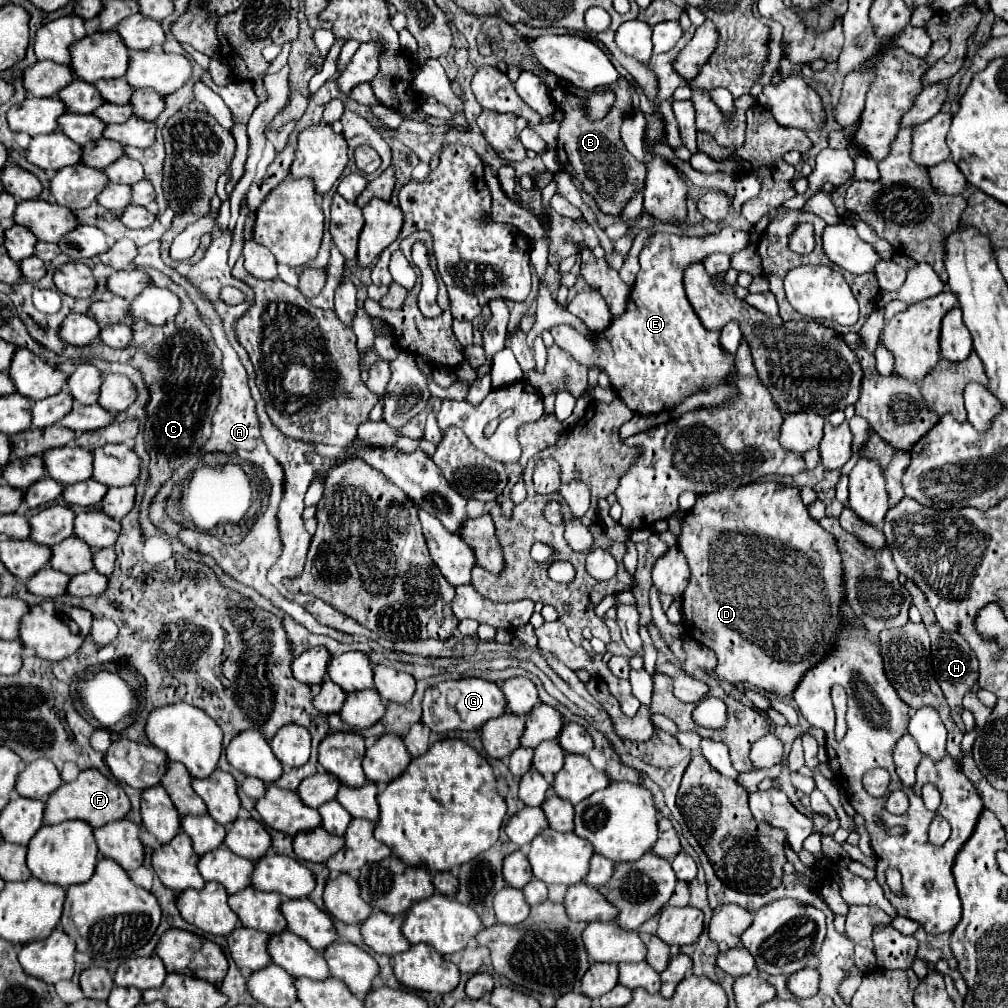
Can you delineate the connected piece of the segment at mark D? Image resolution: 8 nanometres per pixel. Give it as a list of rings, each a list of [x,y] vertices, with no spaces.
[[[766,481],[766,483],[750,483],[746,487],[738,489],[720,489],[714,493],[702,495],[696,505],[692,507],[690,513],[686,513],[684,523],[682,523],[682,535],[678,539],[678,547],[688,559],[692,577],[690,583],[682,595],[682,611],[684,611],[684,629],[686,633],[696,639],[698,643],[706,645],[712,649],[718,657],[716,665],[716,675],[720,681],[726,683],[750,683],[756,685],[758,689],[764,689],[766,693],[776,693],[776,695],[792,695],[802,681],[802,677],[816,667],[824,657],[832,653],[836,647],[838,635],[844,627],[842,621],[842,605],[846,603],[846,589],[844,589],[844,565],[842,565],[842,555],[836,543],[836,537],[824,531],[818,521],[814,521],[808,513],[808,507],[800,499],[800,489],[798,487],[784,487],[782,483],[776,481]]]

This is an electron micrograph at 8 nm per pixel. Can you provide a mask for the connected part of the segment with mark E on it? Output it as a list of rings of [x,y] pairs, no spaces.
[[[662,225],[654,231],[654,235],[650,237],[650,243],[640,253],[640,273],[636,277],[632,291],[630,291],[626,311],[620,317],[614,317],[612,323],[604,331],[590,333],[590,335],[584,335],[570,325],[554,325],[550,329],[554,343],[558,347],[568,351],[576,361],[580,361],[580,365],[584,365],[588,369],[598,367],[602,373],[606,373],[616,395],[634,413],[644,415],[644,417],[660,413],[662,409],[674,409],[686,397],[690,397],[694,393],[728,383],[728,373],[732,373],[732,369],[734,369],[734,355],[722,347],[720,331],[704,329],[704,325],[696,317],[690,301],[686,299],[686,293],[682,287],[682,273],[684,273],[686,265],[698,261],[698,249],[700,249],[698,243],[702,243],[702,259],[706,259],[710,253],[716,253],[716,251],[724,251],[724,253],[732,255],[746,247],[752,247],[752,237],[748,231],[738,231],[732,227],[724,227],[714,235],[686,237],[686,235],[668,233],[668,229]]]

